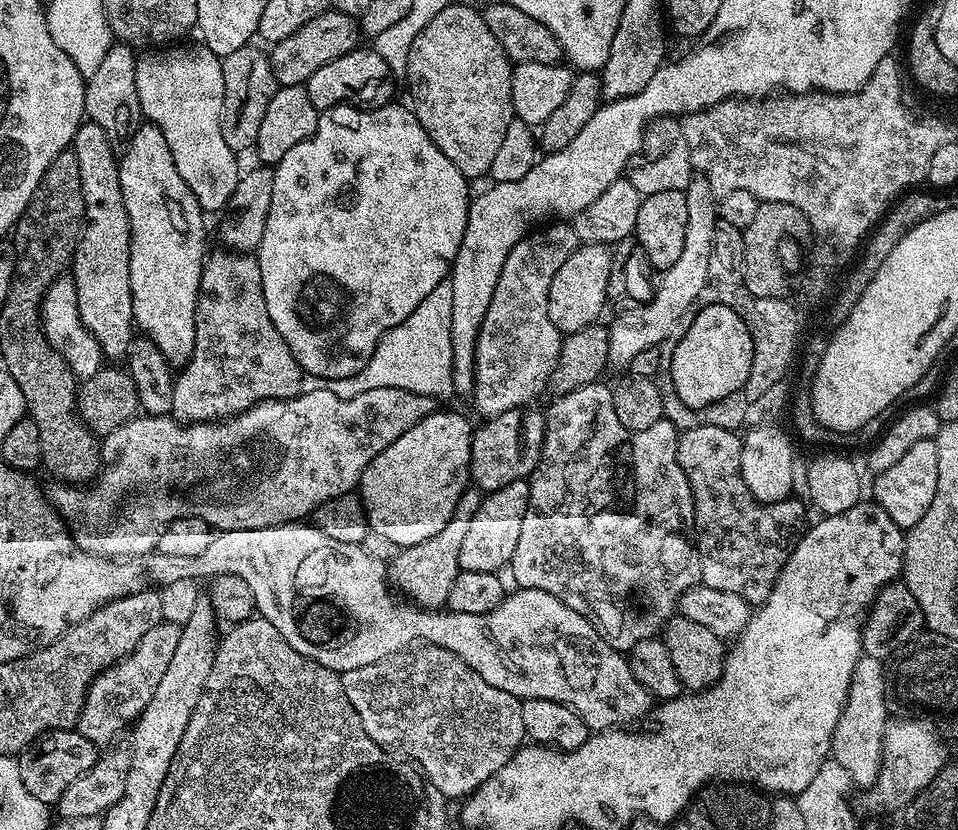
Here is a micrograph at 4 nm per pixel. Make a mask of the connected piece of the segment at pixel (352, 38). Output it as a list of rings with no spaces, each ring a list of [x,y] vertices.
[[[329,10],[310,18],[306,26],[294,30],[286,38],[275,41],[270,48],[272,73],[277,85],[307,85],[310,74],[326,66],[326,62],[334,62],[334,58],[342,58],[342,54],[350,54],[361,43],[360,25],[355,19],[335,10]]]

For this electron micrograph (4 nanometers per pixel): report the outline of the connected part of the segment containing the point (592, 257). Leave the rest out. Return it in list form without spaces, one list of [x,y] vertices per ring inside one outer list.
[[[581,243],[579,248],[562,262],[558,274],[554,274],[554,282],[550,282],[548,295],[548,313],[550,322],[561,334],[577,332],[588,328],[601,319],[600,311],[604,303],[609,303],[608,283],[614,274],[614,252],[606,244]]]

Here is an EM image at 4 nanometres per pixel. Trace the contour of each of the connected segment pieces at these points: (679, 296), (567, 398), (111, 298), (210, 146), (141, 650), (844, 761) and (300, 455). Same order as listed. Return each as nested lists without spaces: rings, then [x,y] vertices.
[[[694,178],[683,194],[686,198],[686,242],[682,242],[682,254],[674,261],[674,266],[663,269],[661,276],[664,277],[658,280],[647,302],[629,313],[619,313],[617,320],[607,325],[610,342],[608,363],[612,368],[624,368],[628,363],[638,361],[638,350],[658,348],[667,334],[676,328],[690,302],[694,302],[702,288],[710,283],[710,250],[714,246],[718,197],[703,178]]]
[[[604,382],[587,384],[555,397],[549,408],[546,408],[544,421],[544,441],[538,466],[532,472],[528,485],[530,486],[530,502],[526,506],[526,518],[522,518],[522,531],[518,533],[518,546],[514,546],[510,573],[516,579],[516,588],[533,588],[546,590],[546,594],[554,594],[566,606],[576,612],[582,612],[600,630],[600,635],[608,641],[608,645],[617,648],[619,652],[627,653],[629,648],[643,640],[653,639],[672,619],[677,611],[680,595],[686,590],[701,583],[700,556],[696,553],[694,525],[696,511],[694,498],[690,490],[690,482],[678,466],[678,442],[680,432],[668,420],[654,422],[654,426],[646,426],[646,430],[630,430],[618,422],[618,414],[614,414],[612,388]]]
[[[91,122],[81,123],[72,140],[70,151],[78,158],[78,174],[82,178],[82,198],[84,199],[84,227],[80,240],[76,243],[76,253],[72,259],[70,274],[78,290],[78,314],[82,314],[82,324],[94,338],[109,361],[116,362],[127,357],[128,347],[134,335],[132,318],[132,291],[130,290],[130,218],[126,214],[126,202],[122,202],[122,182],[120,181],[120,161],[117,149],[106,138],[106,130]]]
[[[180,42],[175,46],[157,46],[144,50],[136,58],[136,81],[138,82],[138,102],[140,115],[149,124],[156,124],[162,130],[162,138],[166,138],[166,146],[170,146],[170,154],[174,154],[174,166],[178,166],[178,174],[182,174],[182,182],[190,186],[194,198],[198,198],[198,206],[205,213],[223,213],[234,194],[234,186],[238,186],[242,175],[242,167],[237,153],[226,146],[226,138],[222,138],[222,118],[224,117],[224,83],[222,82],[221,57],[216,56],[203,42],[188,44]]]
[[[155,624],[150,630],[146,630],[142,642],[138,642],[138,646],[130,655],[98,673],[92,679],[92,685],[88,688],[80,711],[78,730],[81,734],[98,746],[108,746],[115,741],[112,739],[124,727],[125,731],[138,719],[142,710],[146,710],[146,702],[150,702],[150,694],[154,694],[158,682],[162,682],[162,674],[166,674],[170,658],[174,658],[174,649],[178,647],[179,637],[179,624]]]
[[[861,655],[859,662],[854,666],[848,697],[832,735],[830,756],[836,764],[845,767],[853,785],[860,787],[861,784],[864,790],[875,784],[880,773],[884,758],[884,731],[890,722],[888,708],[890,712],[885,665],[878,658]]]
[[[316,386],[320,388],[312,388],[309,390],[301,391],[300,395],[292,396],[288,400],[263,400],[260,404],[256,404],[253,408],[248,408],[245,412],[239,412],[234,417],[226,420],[214,420],[211,422],[205,422],[203,424],[190,424],[187,422],[181,422],[171,415],[166,416],[150,416],[147,414],[137,414],[128,420],[122,426],[118,426],[118,430],[108,433],[107,436],[103,437],[102,443],[100,444],[100,470],[96,473],[94,479],[87,486],[77,486],[69,484],[67,482],[56,482],[53,483],[51,492],[50,488],[50,503],[57,512],[60,513],[60,519],[68,525],[73,540],[76,541],[77,548],[81,548],[83,552],[91,552],[93,556],[103,556],[105,558],[127,558],[130,556],[144,556],[147,552],[153,551],[160,543],[160,534],[176,520],[180,520],[183,516],[197,516],[199,520],[204,520],[213,530],[219,530],[221,532],[229,532],[230,530],[258,530],[259,528],[269,528],[270,526],[278,526],[279,524],[290,524],[293,522],[303,521],[305,518],[311,517],[316,508],[322,506],[328,499],[338,498],[340,495],[346,495],[351,493],[353,489],[359,485],[362,474],[366,470],[366,466],[370,466],[370,462],[374,462],[374,458],[378,458],[378,454],[382,454],[382,450],[386,450],[386,446],[390,446],[390,442],[394,442],[394,438],[402,438],[402,434],[406,434],[406,430],[410,430],[410,426],[414,426],[418,422],[422,422],[422,418],[426,418],[431,412],[437,411],[438,404],[433,397],[423,396],[422,394],[414,394],[410,390],[398,390],[397,388],[379,388],[378,390],[366,390],[362,394],[354,394],[350,398],[342,398],[338,394],[332,392],[331,387],[328,386]]]

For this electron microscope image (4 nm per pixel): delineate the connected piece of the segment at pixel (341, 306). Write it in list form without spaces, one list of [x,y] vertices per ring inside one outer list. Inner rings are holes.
[[[389,102],[382,108],[363,109],[350,104],[340,104],[337,108],[325,108],[321,111],[320,121],[316,133],[289,150],[286,158],[275,165],[274,168],[274,198],[270,198],[270,214],[266,218],[266,230],[262,234],[262,242],[258,249],[260,273],[262,274],[262,290],[266,298],[266,310],[270,314],[270,322],[282,334],[286,346],[294,354],[301,369],[312,376],[317,376],[317,381],[331,382],[350,378],[358,374],[370,362],[378,342],[394,326],[398,326],[414,310],[418,310],[418,302],[434,290],[434,286],[445,283],[449,279],[452,263],[458,254],[458,246],[464,241],[470,191],[468,192],[469,177],[463,176],[434,146],[430,134],[418,122],[415,112],[411,107],[399,108],[396,102]]]

